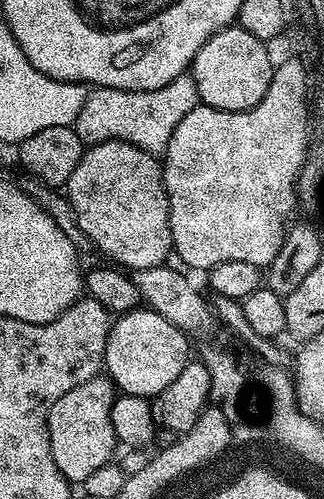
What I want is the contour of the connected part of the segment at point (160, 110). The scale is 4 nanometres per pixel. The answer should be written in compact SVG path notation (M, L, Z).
M190 73L178 76L154 91L126 91L99 86L89 92L73 129L85 146L106 141L124 141L153 155L163 154L173 129L199 104L197 84Z

